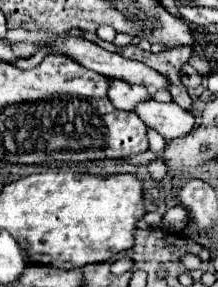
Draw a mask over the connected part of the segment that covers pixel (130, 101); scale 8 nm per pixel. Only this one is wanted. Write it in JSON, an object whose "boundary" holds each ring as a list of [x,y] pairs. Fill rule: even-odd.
{"boundary":[[[110,78],[108,98],[118,110],[132,110],[140,100],[146,100],[150,96],[144,86],[136,86],[136,84],[128,84],[124,80]]]}

